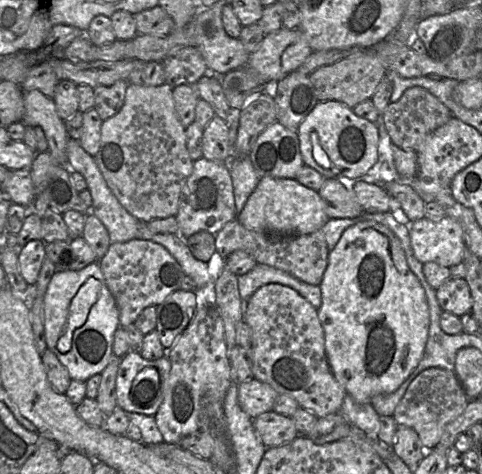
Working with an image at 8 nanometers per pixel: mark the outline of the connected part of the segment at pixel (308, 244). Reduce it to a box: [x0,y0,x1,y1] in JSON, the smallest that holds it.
[215,218,330,285]

